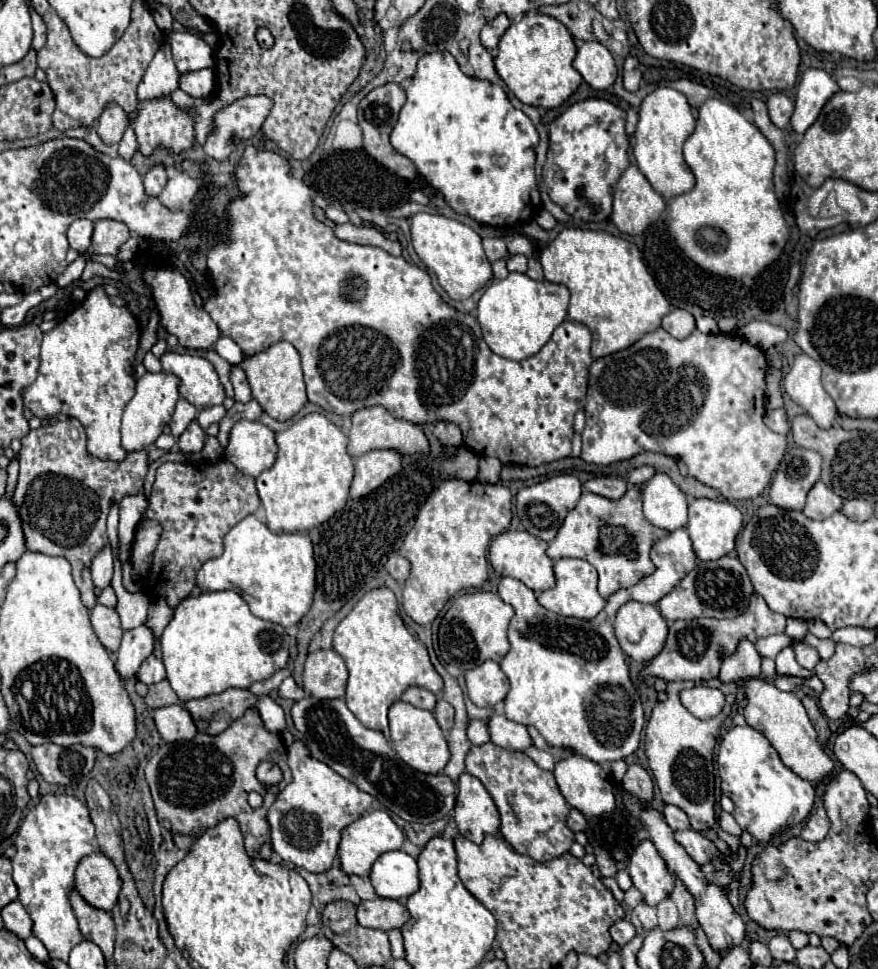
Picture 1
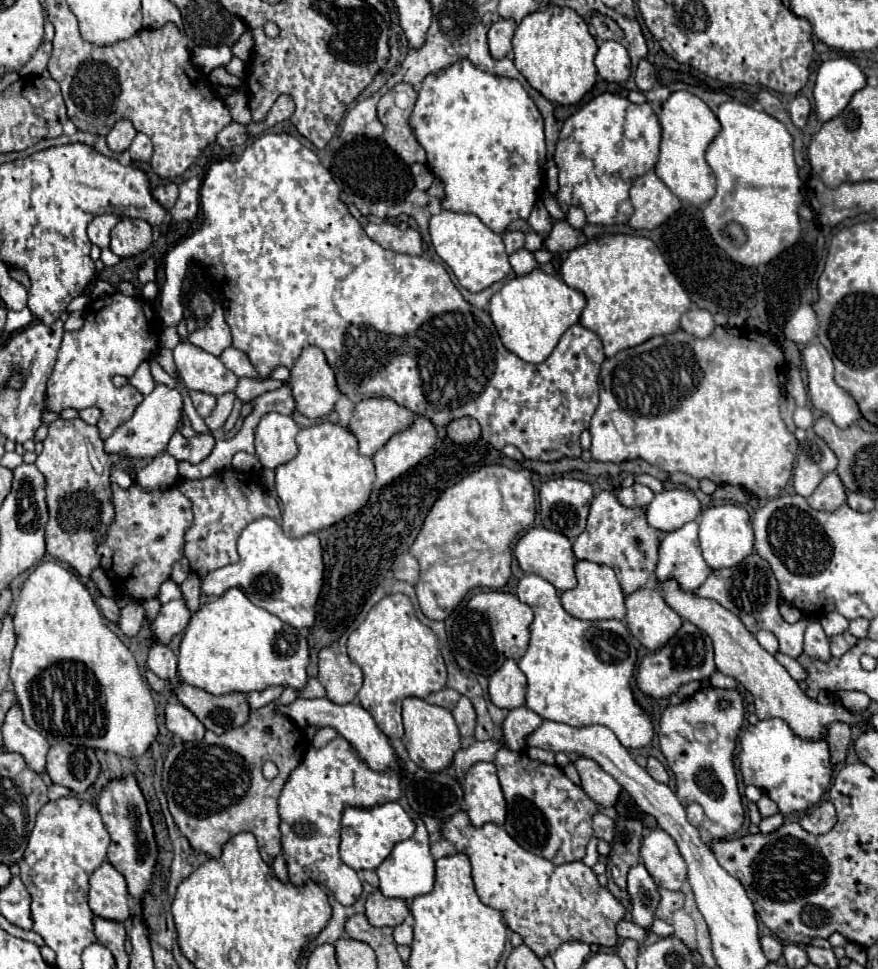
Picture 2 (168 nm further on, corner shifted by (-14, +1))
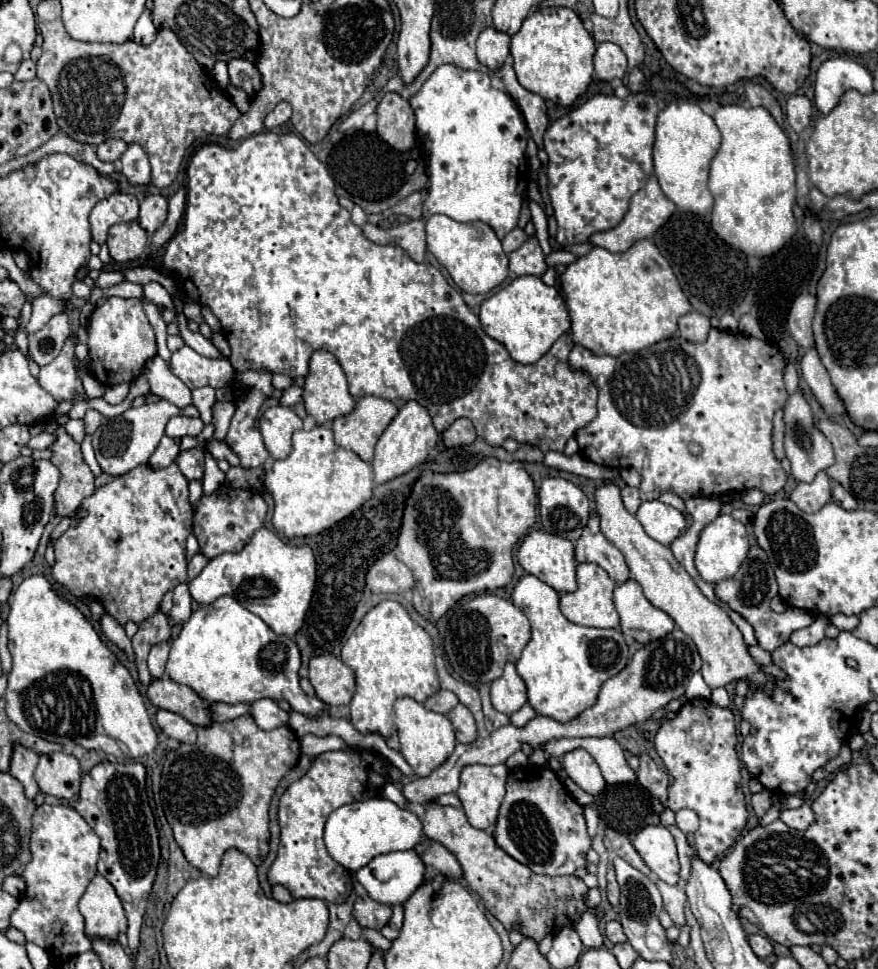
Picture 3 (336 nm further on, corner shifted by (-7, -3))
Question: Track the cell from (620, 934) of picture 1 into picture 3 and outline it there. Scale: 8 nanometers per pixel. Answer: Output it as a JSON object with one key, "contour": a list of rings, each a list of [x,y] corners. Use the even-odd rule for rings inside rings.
{"contour":[[[607,921],[605,935],[611,943],[623,943],[625,941],[625,933],[623,933],[623,927],[619,921]]]}

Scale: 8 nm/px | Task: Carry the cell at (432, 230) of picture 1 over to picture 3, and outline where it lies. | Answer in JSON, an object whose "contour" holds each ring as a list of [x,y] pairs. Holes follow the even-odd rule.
{"contour":[[[431,215],[425,223],[427,231],[427,249],[435,255],[435,259],[447,269],[453,283],[461,287],[465,293],[489,293],[493,287],[501,285],[509,275],[507,255],[501,249],[501,241],[495,231],[481,223],[459,223],[447,215]]]}

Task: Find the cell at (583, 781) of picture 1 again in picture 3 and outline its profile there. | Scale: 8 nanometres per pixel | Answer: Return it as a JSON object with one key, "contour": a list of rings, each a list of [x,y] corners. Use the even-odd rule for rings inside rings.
{"contour":[[[575,749],[563,757],[565,773],[589,795],[597,797],[605,789],[605,779],[593,761],[593,757],[585,749]]]}

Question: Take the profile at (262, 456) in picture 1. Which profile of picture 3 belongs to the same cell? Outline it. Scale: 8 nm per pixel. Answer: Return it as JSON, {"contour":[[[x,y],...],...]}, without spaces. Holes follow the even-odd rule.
{"contour":[[[269,407],[259,419],[259,431],[263,435],[265,447],[269,455],[277,459],[285,459],[291,451],[291,435],[301,429],[301,419],[289,407]]]}

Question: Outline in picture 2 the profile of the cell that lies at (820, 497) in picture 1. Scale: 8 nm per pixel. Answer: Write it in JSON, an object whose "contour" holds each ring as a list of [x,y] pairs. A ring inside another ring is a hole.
{"contour":[[[832,471],[824,475],[816,491],[806,499],[812,509],[818,511],[836,511],[840,505],[846,503],[846,489],[840,481],[840,477]]]}

